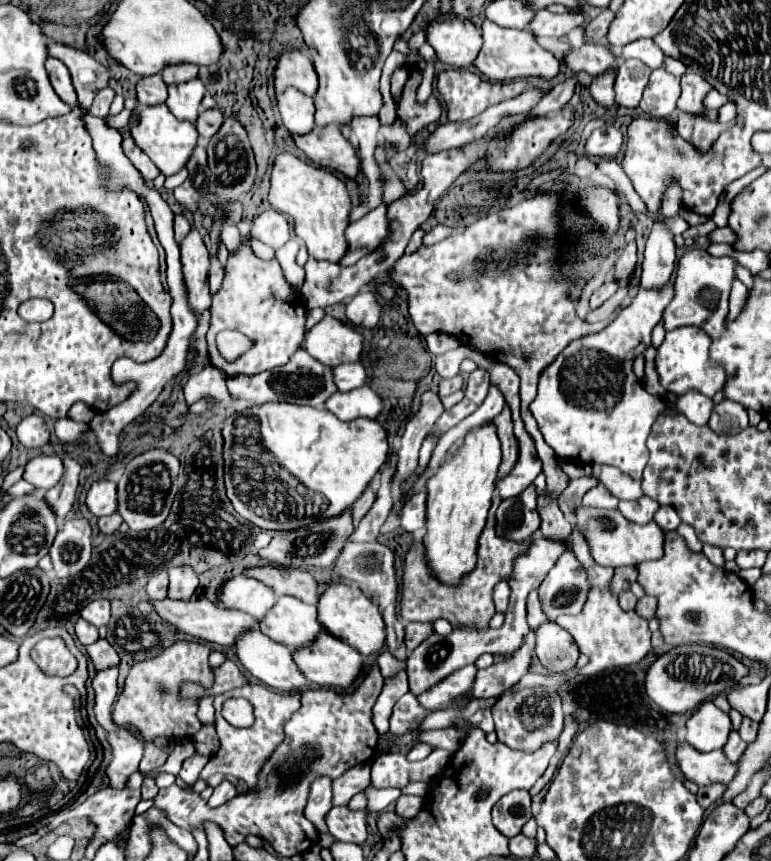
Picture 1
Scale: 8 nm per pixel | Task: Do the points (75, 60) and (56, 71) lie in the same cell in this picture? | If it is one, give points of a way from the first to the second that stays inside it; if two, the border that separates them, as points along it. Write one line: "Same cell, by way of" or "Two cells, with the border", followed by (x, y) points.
Two cells, with the border (49, 57), (58, 58), (70, 71), (71, 81), (76, 89), (76, 94), (78, 94), (78, 105)

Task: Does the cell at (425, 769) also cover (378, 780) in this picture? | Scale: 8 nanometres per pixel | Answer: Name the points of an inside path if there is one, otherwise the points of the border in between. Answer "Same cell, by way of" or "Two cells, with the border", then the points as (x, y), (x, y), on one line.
Same cell, by way of (401, 762), (396, 757)

